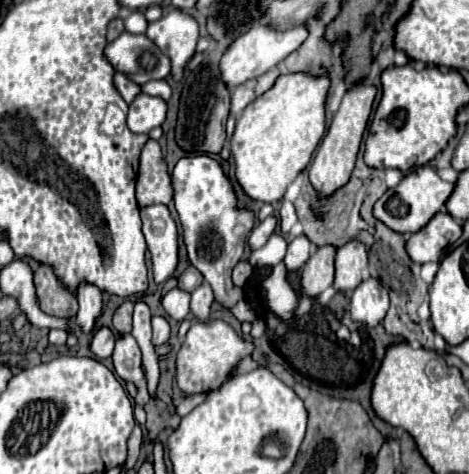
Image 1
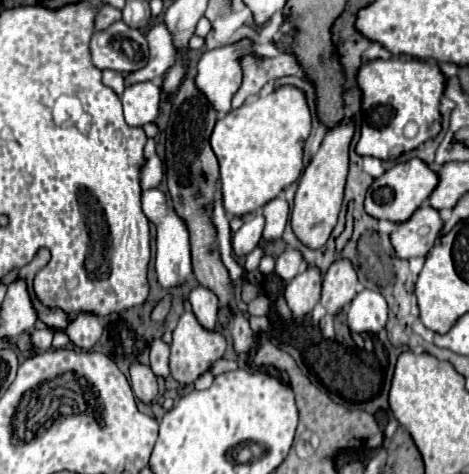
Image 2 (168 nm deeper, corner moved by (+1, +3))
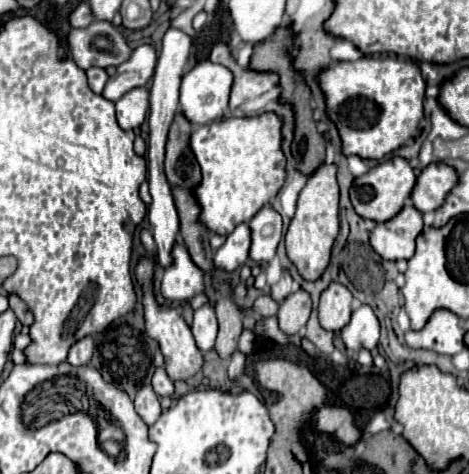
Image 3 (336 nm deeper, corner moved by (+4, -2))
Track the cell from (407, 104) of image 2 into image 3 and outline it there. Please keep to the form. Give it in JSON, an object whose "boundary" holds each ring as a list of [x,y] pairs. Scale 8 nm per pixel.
{"boundary":[[[392,54],[364,55],[359,61],[333,63],[319,79],[327,97],[327,113],[339,129],[345,155],[383,159],[409,139],[419,137],[427,83],[415,61]]]}

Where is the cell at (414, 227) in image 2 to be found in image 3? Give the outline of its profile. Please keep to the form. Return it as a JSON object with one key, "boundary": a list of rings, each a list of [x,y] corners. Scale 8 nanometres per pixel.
{"boundary":[[[405,203],[397,217],[379,223],[377,229],[371,231],[371,247],[389,261],[411,259],[415,255],[415,241],[423,233],[423,227],[423,215],[413,203]]]}

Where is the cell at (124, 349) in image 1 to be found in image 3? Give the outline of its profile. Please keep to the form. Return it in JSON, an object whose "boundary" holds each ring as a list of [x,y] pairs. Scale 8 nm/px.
{"boundary":[[[143,385],[139,387],[137,395],[135,395],[135,411],[141,415],[141,419],[147,425],[153,425],[159,415],[161,415],[161,405],[159,405],[159,397],[155,395],[151,385]]]}

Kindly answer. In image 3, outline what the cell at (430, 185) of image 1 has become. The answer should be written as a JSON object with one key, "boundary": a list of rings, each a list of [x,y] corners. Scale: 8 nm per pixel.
{"boundary":[[[395,157],[391,161],[385,161],[377,167],[373,167],[369,173],[365,173],[363,177],[357,177],[353,181],[351,203],[363,219],[373,219],[377,223],[385,223],[403,209],[405,201],[411,197],[415,183],[417,183],[417,175],[415,175],[413,167],[409,165],[409,161],[403,157]]]}

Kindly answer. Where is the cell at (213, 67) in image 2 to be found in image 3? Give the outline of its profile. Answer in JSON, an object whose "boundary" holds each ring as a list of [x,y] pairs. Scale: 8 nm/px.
{"boundary":[[[209,59],[199,61],[189,73],[185,73],[181,81],[181,97],[179,105],[183,115],[193,123],[193,125],[205,125],[211,123],[217,117],[223,117],[229,105],[229,93],[233,85],[233,73],[225,65],[217,65]]]}

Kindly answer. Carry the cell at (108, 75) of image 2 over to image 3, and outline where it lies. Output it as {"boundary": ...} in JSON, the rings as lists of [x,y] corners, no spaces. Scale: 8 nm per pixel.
{"boundary":[[[91,67],[87,73],[87,79],[89,79],[89,87],[95,91],[95,93],[103,93],[105,89],[105,83],[109,79],[107,71],[105,69],[99,69],[99,67]]]}

